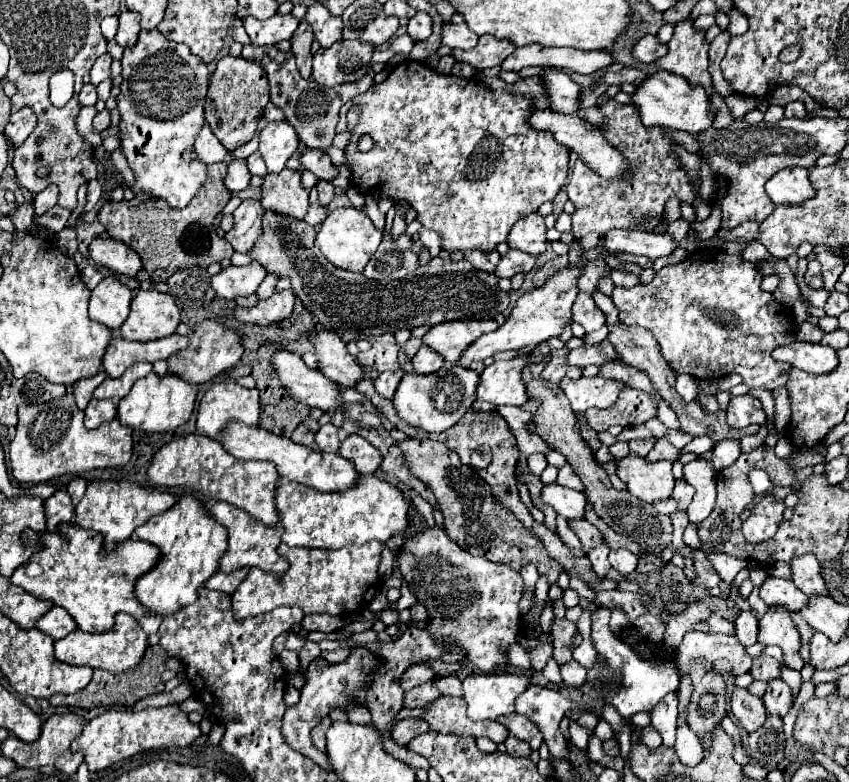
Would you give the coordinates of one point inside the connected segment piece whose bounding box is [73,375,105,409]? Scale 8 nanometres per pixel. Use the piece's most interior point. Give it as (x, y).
(83, 390)

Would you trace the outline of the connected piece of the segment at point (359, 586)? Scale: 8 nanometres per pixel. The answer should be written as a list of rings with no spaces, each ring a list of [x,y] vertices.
[[[378,541],[351,545],[343,549],[307,549],[307,547],[289,547],[285,543],[279,545],[279,555],[289,559],[289,569],[281,575],[265,573],[253,567],[241,587],[233,593],[233,617],[247,619],[259,613],[267,613],[281,605],[301,607],[305,615],[313,613],[329,613],[341,615],[351,613],[357,607],[365,607],[377,593],[377,567],[383,544]]]

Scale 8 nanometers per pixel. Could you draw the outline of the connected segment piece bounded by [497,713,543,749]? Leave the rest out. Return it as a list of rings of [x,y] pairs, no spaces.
[[[511,713],[511,715],[505,715],[501,719],[497,719],[499,723],[503,723],[511,735],[515,735],[517,739],[523,739],[531,745],[531,749],[539,749],[541,741],[543,741],[543,735],[539,733],[537,725],[531,723],[529,719],[525,719],[525,715],[517,715],[517,713]]]

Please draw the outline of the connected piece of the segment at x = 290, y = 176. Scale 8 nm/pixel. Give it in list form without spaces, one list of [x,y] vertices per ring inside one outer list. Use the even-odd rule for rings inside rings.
[[[283,169],[281,173],[267,173],[263,181],[263,209],[277,215],[303,221],[309,211],[309,193],[301,187],[299,173]]]

